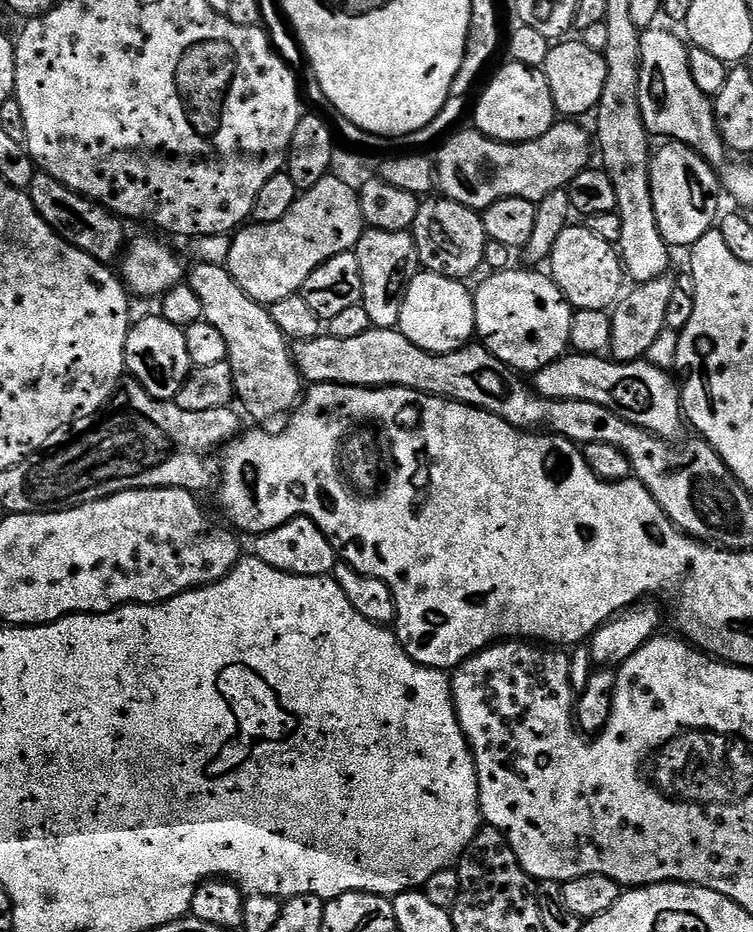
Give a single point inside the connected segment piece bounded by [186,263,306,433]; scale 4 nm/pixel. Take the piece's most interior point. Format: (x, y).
(264, 377)

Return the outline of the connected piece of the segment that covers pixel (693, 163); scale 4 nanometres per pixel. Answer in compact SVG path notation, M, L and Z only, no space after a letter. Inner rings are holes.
M675 142L663 146L665 148L655 149L650 170L654 214L658 218L658 230L664 241L673 249L688 250L717 223L721 211L719 196L722 196L722 185L716 170L693 148Z

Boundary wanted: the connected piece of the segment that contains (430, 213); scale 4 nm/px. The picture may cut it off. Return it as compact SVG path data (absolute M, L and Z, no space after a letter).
M447 198L432 199L425 199L421 203L418 218L412 223L410 229L413 238L416 239L416 249L420 255L421 265L434 274L442 274L446 278L467 281L468 276L474 275L478 270L481 271L484 262L484 251L489 239L484 229L484 217L477 209L467 208L453 200Z

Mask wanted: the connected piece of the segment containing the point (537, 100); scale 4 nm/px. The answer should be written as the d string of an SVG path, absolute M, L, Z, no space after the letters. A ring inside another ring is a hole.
M511 62L505 65L489 82L488 89L481 94L476 104L475 127L482 135L504 144L525 144L534 138L542 138L542 134L552 129L558 120L554 98L543 71Z

